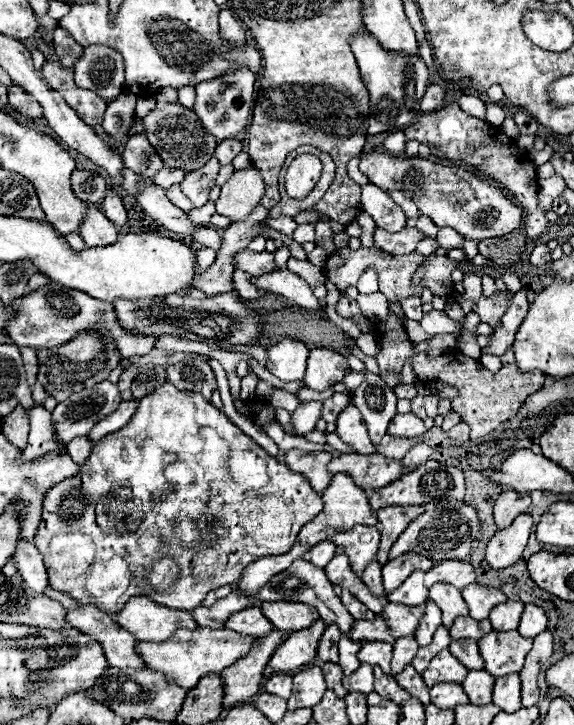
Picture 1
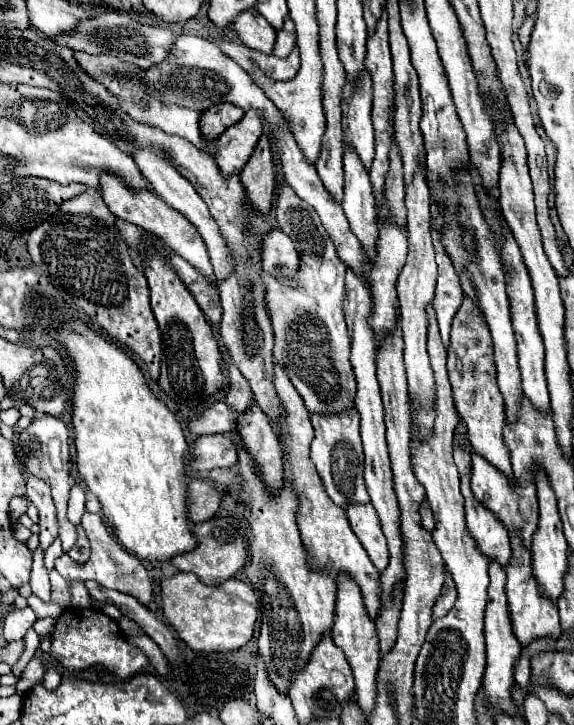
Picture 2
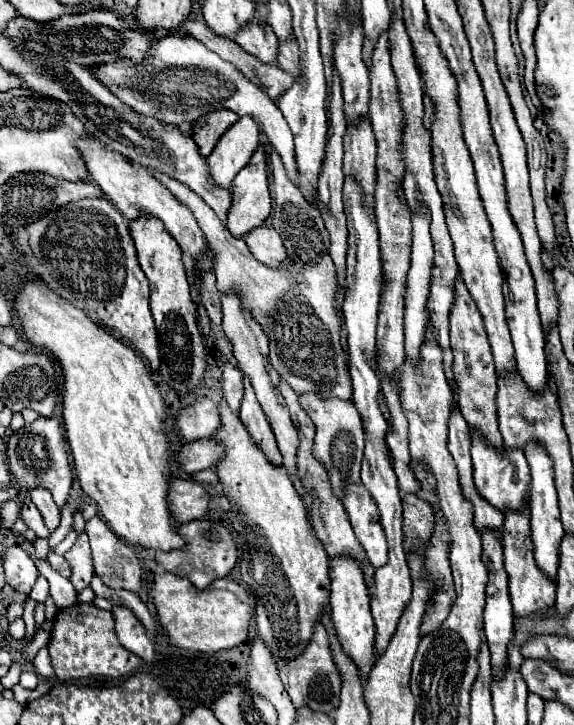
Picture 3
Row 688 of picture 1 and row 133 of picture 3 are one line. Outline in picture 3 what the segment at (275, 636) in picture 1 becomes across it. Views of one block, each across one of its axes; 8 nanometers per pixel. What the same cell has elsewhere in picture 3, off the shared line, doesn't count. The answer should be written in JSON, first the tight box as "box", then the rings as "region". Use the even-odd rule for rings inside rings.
{"box":[208,116,258,186],"region":[[[242,116],[230,126],[218,140],[216,148],[208,156],[208,172],[216,186],[230,186],[234,176],[250,162],[258,148],[258,124],[252,116]]]}

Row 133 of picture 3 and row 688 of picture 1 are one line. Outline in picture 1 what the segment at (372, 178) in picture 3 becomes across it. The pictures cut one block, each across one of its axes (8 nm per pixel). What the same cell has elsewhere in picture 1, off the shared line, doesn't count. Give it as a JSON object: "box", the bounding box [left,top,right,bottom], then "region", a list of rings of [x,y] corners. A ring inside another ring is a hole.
{"box":[342,664,374,694],"region":[[[360,664],[360,668],[354,674],[342,678],[342,684],[348,692],[362,692],[362,694],[372,692],[372,682],[374,682],[372,666],[368,666],[368,664]]]}

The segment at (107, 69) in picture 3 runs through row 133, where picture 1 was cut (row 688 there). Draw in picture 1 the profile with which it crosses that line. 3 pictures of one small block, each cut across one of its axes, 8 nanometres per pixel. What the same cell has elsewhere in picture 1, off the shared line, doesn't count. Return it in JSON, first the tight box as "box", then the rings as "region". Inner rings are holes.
{"box":[264,674,292,700],"region":[[[288,674],[272,676],[272,678],[266,680],[264,690],[268,694],[274,694],[274,696],[280,696],[280,698],[288,700],[290,698],[290,690],[292,690],[292,676],[288,676]]]}

